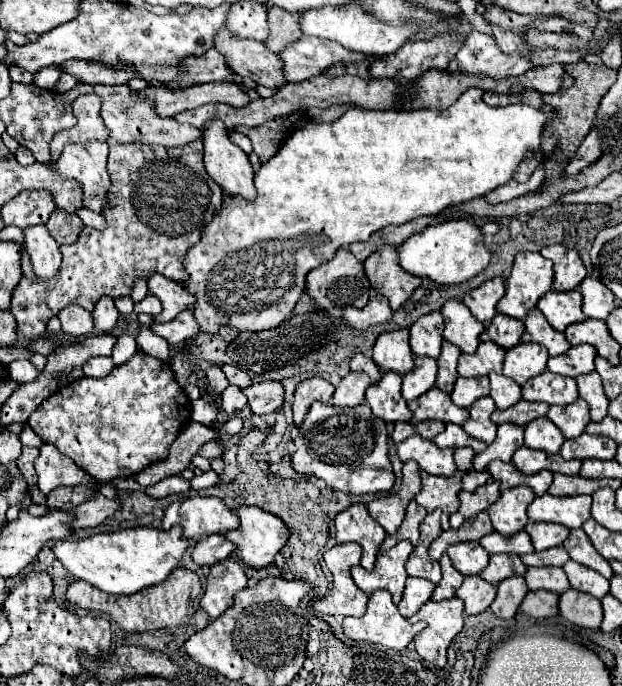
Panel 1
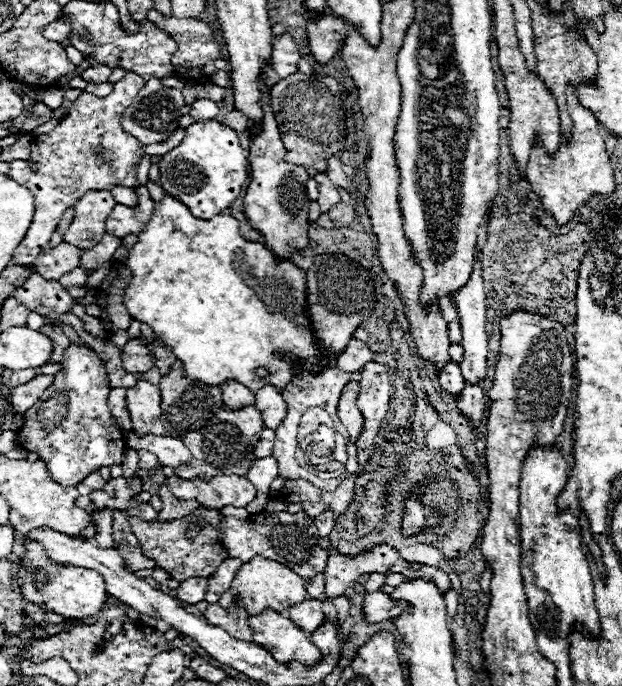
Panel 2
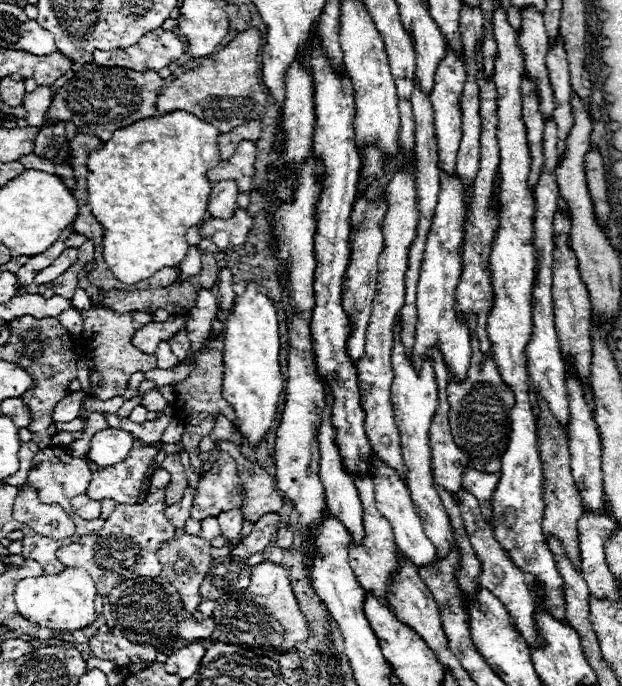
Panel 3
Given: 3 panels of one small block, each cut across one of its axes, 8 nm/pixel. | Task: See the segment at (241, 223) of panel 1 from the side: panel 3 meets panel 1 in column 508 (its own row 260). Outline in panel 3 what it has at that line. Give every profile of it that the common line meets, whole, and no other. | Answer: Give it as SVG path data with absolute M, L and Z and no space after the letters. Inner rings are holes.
M174 110L116 130L102 148L88 154L88 204L104 230L104 260L120 282L142 282L154 272L166 266L176 266L184 260L188 250L184 234L208 216L206 204L212 184L208 182L206 172L220 162L218 134L220 132L212 124L198 116Z

